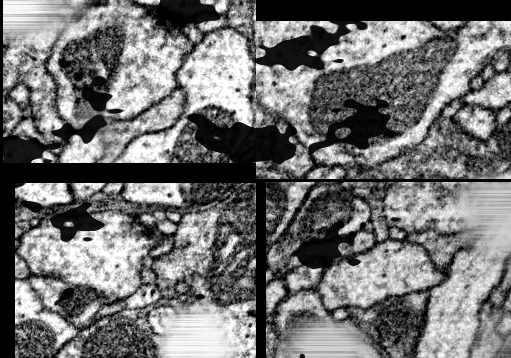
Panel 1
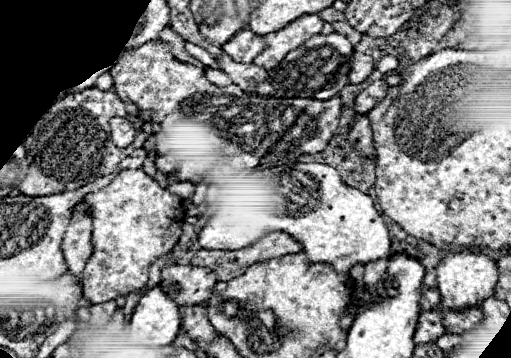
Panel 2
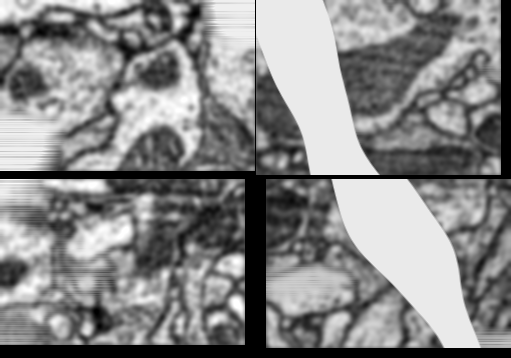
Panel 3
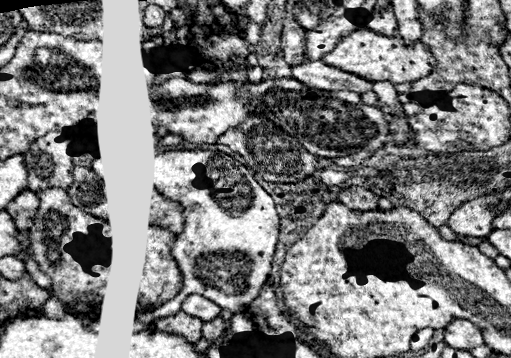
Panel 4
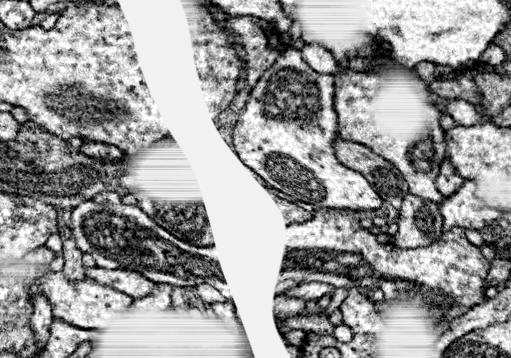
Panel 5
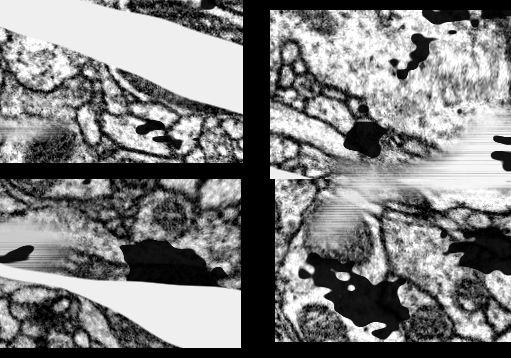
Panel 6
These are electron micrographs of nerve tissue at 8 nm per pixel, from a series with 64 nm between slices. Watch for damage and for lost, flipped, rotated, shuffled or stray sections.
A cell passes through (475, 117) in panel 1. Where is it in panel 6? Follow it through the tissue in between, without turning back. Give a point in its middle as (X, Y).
(337, 114)

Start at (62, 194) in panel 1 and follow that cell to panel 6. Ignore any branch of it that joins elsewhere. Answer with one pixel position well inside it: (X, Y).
(226, 184)

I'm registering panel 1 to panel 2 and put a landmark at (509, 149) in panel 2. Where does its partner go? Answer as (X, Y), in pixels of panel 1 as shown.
(378, 29)

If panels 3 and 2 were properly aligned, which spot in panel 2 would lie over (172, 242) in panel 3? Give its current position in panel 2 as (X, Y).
(242, 109)

